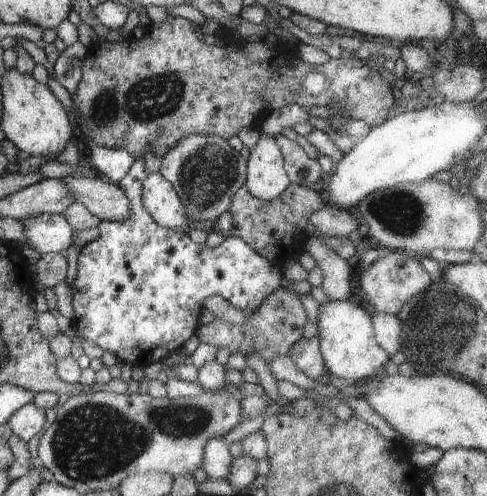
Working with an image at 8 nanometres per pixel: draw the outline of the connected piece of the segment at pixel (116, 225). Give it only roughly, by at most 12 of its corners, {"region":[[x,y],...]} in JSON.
{"region":[[139,159],[70,284],[77,335],[162,362],[222,294],[257,311],[282,266],[158,225]]}

